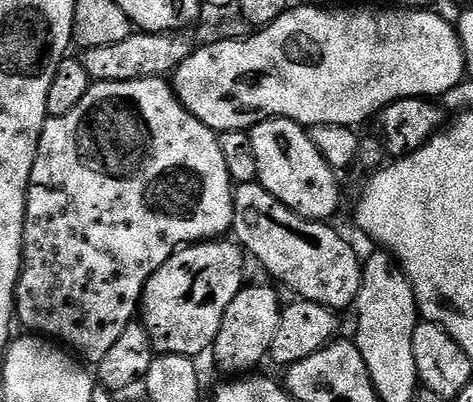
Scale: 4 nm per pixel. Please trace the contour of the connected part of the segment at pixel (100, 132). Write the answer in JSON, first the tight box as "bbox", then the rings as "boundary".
{"bbox":[17,76,235,361],"boundary":[[[160,76],[131,82],[90,83],[87,94],[83,94],[83,99],[79,101],[79,106],[75,106],[75,110],[62,116],[49,116],[39,138],[39,150],[35,154],[35,166],[31,170],[31,182],[27,190],[25,261],[21,267],[21,286],[17,289],[17,320],[20,327],[22,324],[25,327],[22,329],[30,333],[60,342],[86,361],[101,360],[103,354],[115,346],[119,334],[123,334],[123,330],[134,323],[141,296],[145,293],[151,274],[155,274],[163,262],[171,259],[177,249],[224,237],[232,229],[235,185],[231,174],[227,174],[227,162],[223,159],[223,150],[219,150],[217,138],[218,133],[211,131],[207,125],[199,122],[199,118],[195,118],[195,114],[187,111],[173,91],[172,83]]]}

